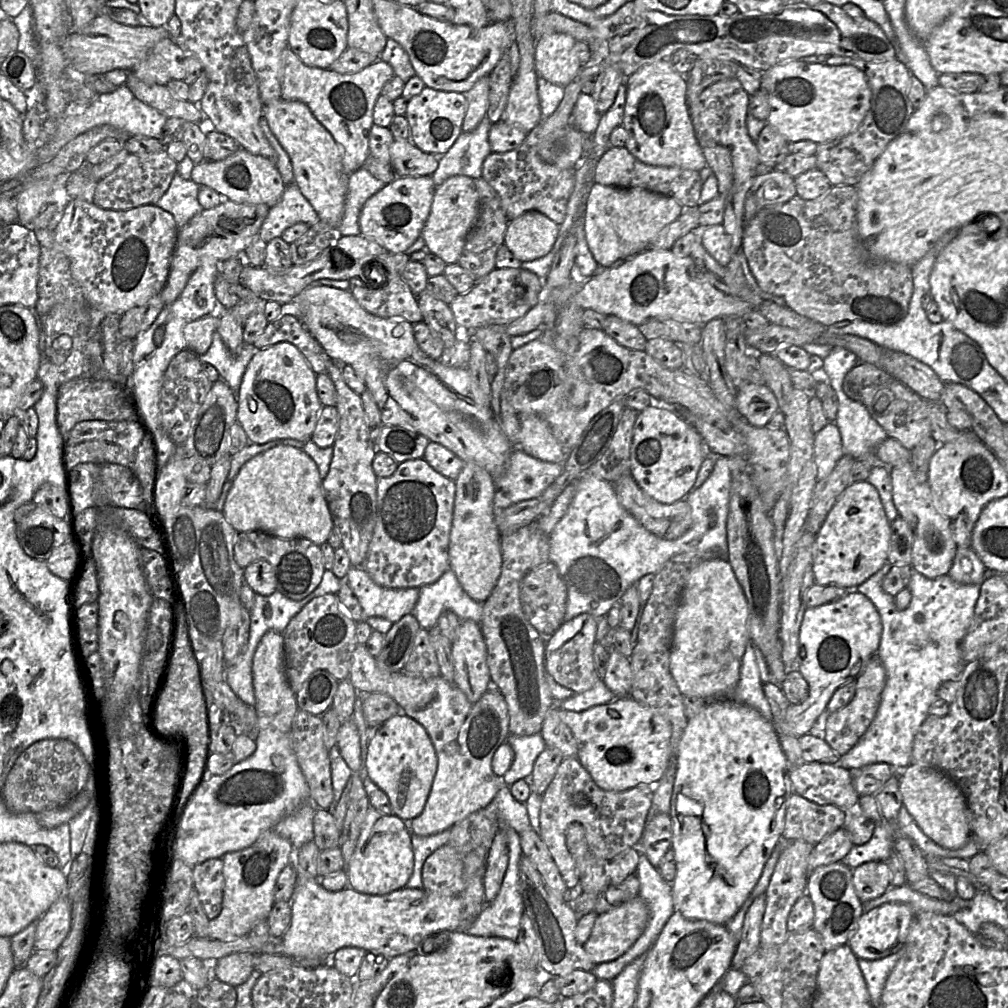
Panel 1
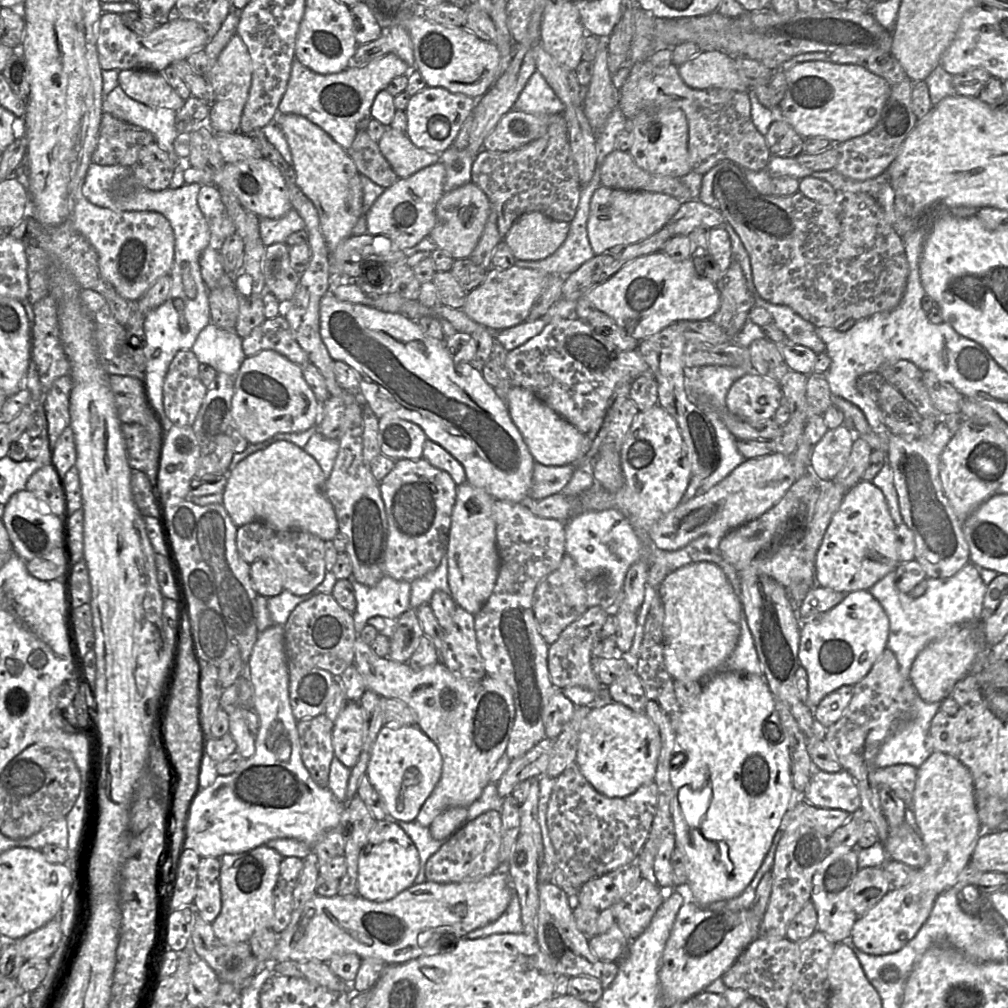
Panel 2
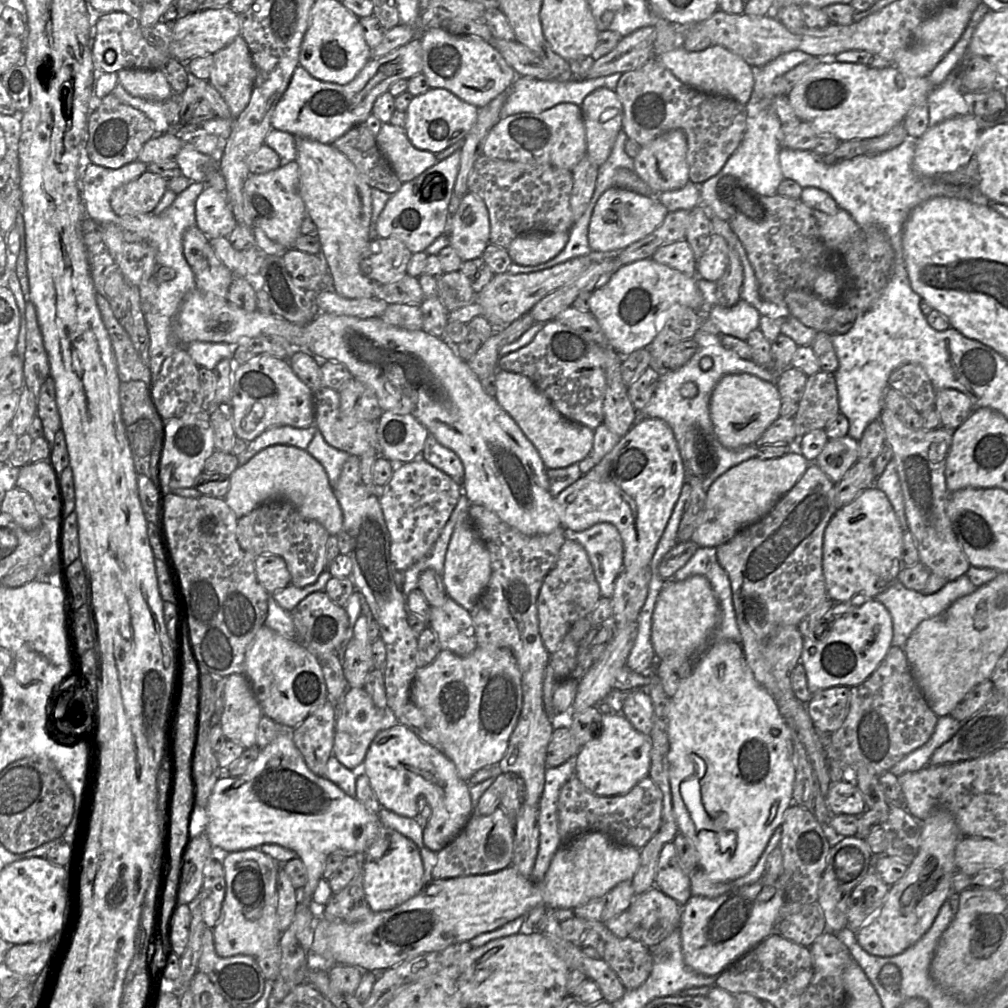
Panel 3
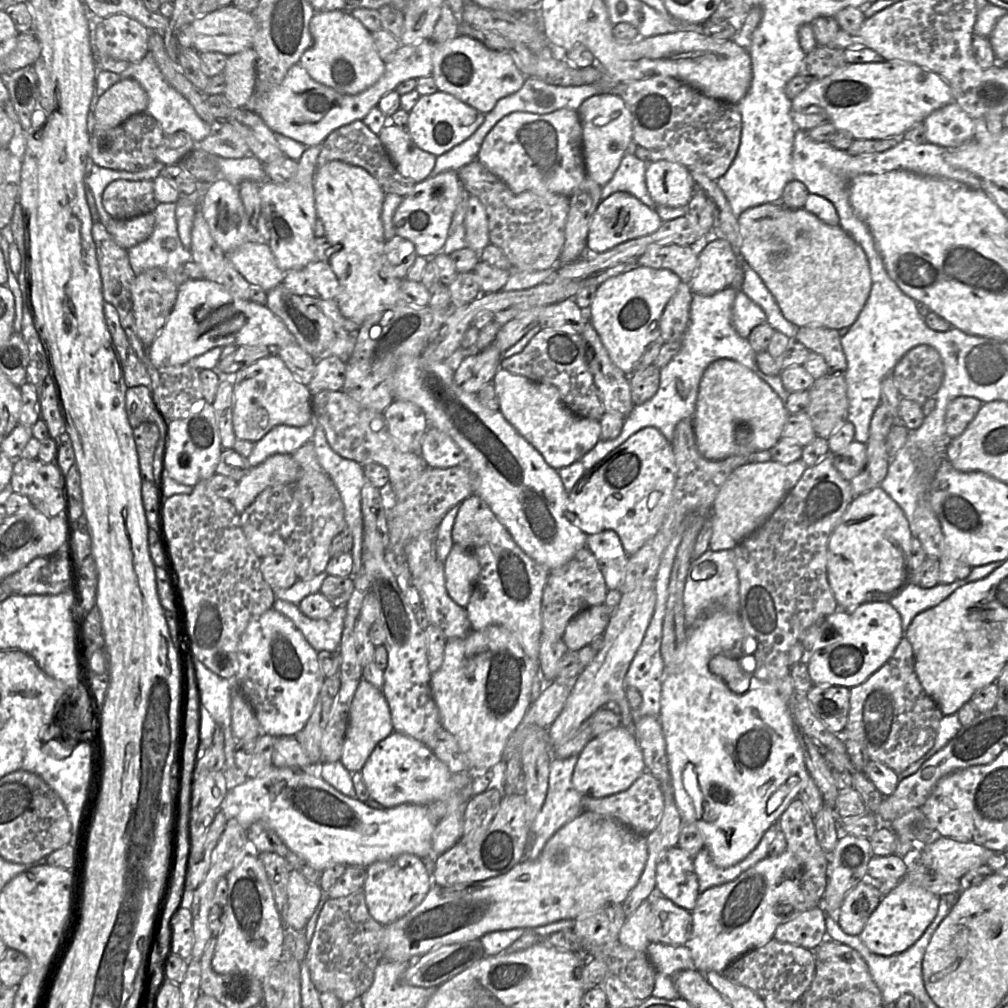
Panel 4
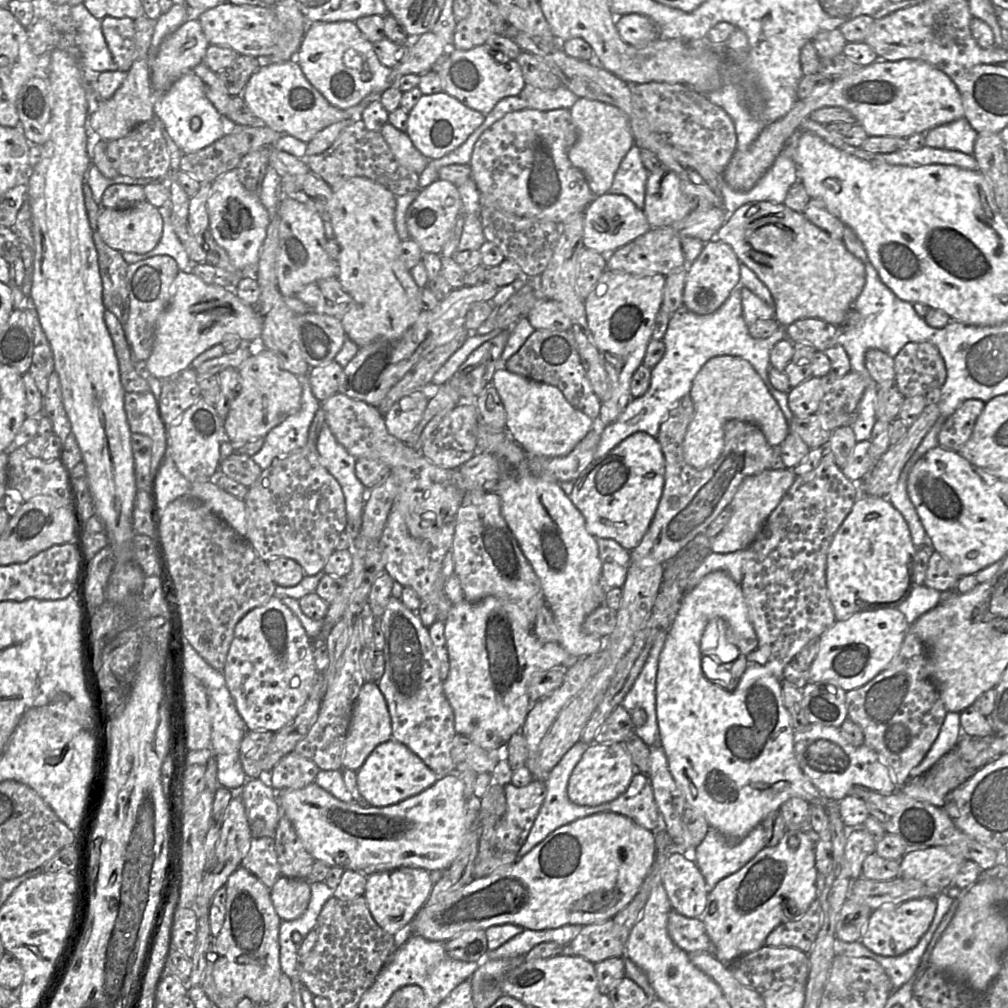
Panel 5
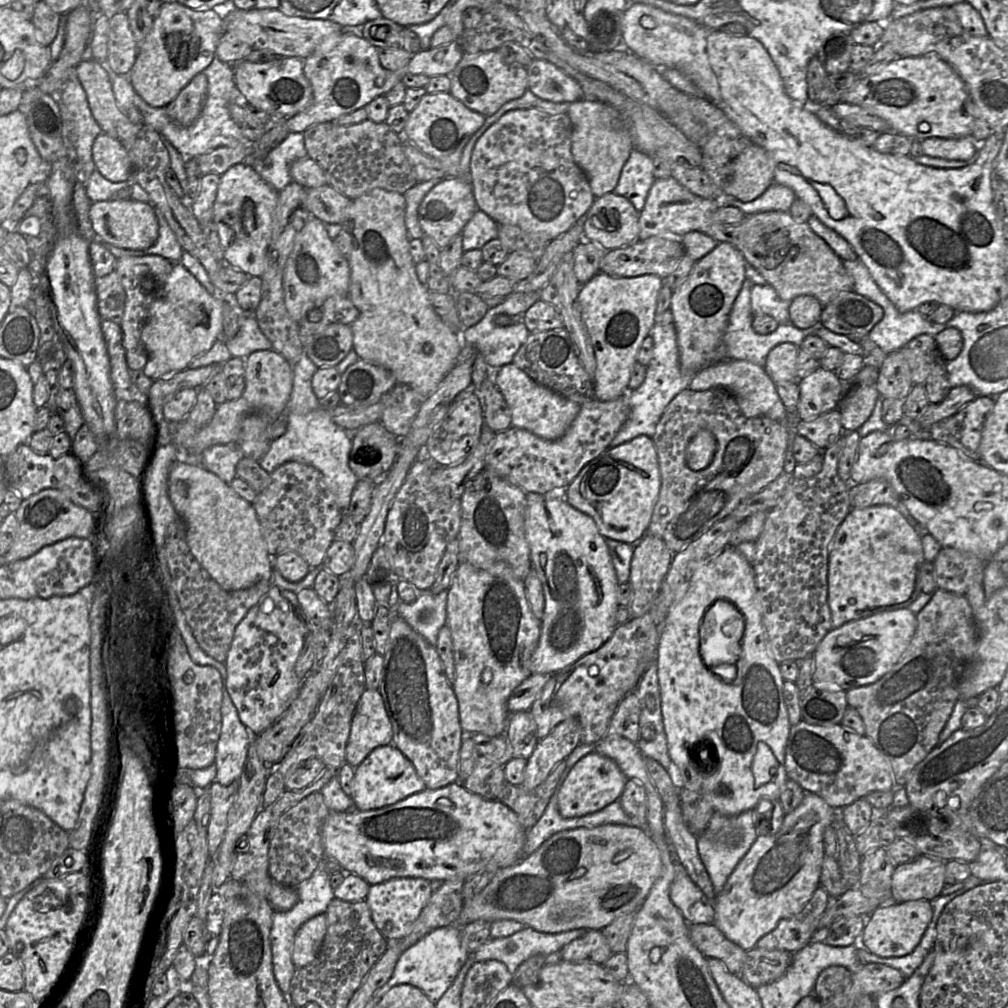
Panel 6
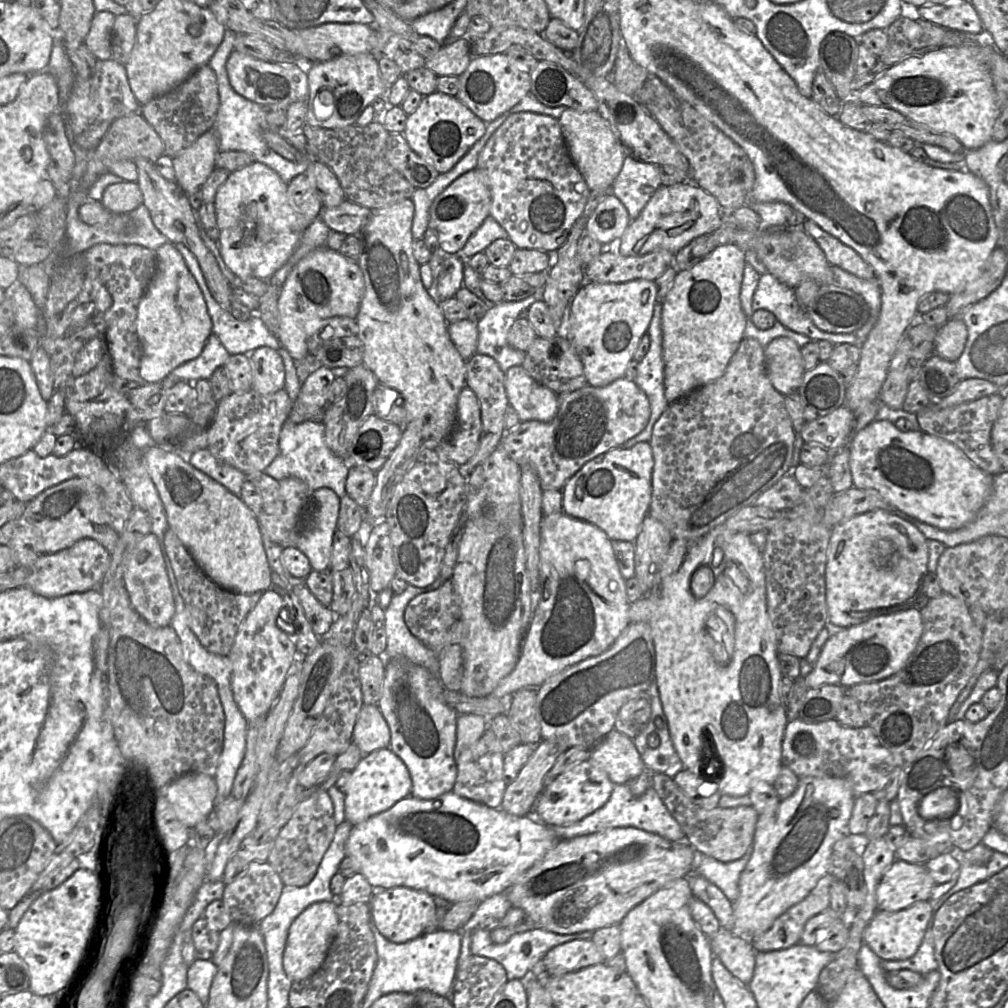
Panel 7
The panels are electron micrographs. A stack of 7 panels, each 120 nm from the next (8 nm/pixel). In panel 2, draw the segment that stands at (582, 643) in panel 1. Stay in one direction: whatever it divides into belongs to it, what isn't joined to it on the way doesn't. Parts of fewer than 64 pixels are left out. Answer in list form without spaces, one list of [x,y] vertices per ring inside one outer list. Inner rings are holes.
[[[600,606],[589,607],[549,646],[548,670],[554,687],[563,689],[579,686],[598,694],[603,685],[594,671],[591,649],[595,636],[601,631],[610,612],[613,611],[606,611]]]

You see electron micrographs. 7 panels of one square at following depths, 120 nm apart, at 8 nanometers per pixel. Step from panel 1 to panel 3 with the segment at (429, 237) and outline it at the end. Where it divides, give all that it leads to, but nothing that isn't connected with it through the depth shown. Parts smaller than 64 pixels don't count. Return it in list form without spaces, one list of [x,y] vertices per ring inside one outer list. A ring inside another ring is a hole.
[[[468,191],[461,197],[457,211],[449,216],[446,231],[451,246],[462,261],[482,257],[490,243],[490,220],[485,202]]]

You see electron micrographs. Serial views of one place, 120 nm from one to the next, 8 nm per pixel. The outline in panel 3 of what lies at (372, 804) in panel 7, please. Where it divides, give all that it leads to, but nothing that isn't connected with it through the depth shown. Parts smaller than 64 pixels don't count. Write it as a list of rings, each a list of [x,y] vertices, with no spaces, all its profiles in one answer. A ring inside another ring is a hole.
[[[389,722],[378,732],[366,753],[361,772],[369,778],[382,808],[415,819],[422,805],[430,807],[431,816],[424,823],[423,841],[425,847],[435,853],[451,842],[473,815],[470,786],[461,779],[454,763],[402,724]]]

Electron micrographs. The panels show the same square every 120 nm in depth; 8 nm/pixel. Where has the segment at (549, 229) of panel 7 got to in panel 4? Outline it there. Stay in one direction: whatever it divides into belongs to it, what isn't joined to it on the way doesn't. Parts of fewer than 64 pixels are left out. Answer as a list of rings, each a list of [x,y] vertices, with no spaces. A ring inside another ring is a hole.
[[[562,108],[548,114],[513,112],[503,117],[484,138],[477,158],[503,180],[515,194],[530,191],[538,195],[558,193],[570,197],[587,177],[582,151],[582,126],[577,110]]]

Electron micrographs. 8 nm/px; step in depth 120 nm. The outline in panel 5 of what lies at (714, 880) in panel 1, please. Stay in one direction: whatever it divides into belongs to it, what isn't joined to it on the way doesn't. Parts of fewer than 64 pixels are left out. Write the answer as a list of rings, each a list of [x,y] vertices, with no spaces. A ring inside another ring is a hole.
[[[724,571],[710,572],[684,595],[667,634],[656,678],[657,722],[660,745],[686,806],[701,811],[711,828],[720,831],[731,842],[737,842],[761,824],[768,815],[779,811],[782,804],[790,798],[800,797],[809,804],[819,805],[824,809],[835,807],[836,801],[822,794],[800,768],[794,750],[795,730],[783,701],[782,681],[772,676],[764,665],[753,661],[749,661],[733,691],[728,691],[707,678],[702,669],[700,644],[706,625],[714,618],[722,618],[727,622],[727,639],[740,653],[747,655],[756,650],[758,639],[749,619],[741,586]]]

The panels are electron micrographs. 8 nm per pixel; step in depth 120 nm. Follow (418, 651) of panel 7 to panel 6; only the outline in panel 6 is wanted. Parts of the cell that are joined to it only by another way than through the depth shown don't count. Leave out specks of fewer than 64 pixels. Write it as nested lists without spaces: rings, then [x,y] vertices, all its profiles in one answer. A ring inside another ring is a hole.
[[[431,591],[418,593],[412,603],[399,602],[392,610],[403,618],[428,643],[436,646],[439,630],[446,625],[447,591],[433,594]]]

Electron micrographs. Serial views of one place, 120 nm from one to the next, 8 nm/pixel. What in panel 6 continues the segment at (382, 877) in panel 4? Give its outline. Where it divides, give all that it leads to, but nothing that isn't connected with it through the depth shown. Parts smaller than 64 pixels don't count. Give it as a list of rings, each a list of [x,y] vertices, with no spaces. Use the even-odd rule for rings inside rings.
[[[392,878],[369,887],[366,902],[369,906],[372,920],[379,932],[387,939],[401,939],[407,936],[422,909],[432,895],[430,881],[424,878]]]

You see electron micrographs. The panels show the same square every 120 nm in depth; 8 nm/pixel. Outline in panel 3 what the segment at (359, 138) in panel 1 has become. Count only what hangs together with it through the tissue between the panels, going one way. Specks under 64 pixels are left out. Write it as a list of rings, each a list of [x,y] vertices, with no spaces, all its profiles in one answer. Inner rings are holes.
[[[421,39],[410,42],[378,58],[371,58],[355,78],[344,85],[318,80],[298,65],[289,85],[275,106],[271,126],[296,138],[309,138],[324,144],[336,139],[358,124],[364,124],[372,113],[375,100],[397,80],[410,79],[423,70]]]

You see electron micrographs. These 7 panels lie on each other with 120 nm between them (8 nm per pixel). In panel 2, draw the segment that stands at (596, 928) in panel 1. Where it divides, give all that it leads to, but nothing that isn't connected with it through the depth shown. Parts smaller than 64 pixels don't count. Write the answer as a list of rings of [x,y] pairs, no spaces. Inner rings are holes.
[[[617,923],[604,934],[589,938],[592,953],[603,961],[618,961],[626,953],[630,941],[625,937]]]

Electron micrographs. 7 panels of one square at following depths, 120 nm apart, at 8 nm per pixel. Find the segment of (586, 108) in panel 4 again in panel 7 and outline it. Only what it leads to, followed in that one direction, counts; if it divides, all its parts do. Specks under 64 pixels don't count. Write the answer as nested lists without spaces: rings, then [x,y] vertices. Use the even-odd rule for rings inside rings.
[[[566,108],[558,118],[568,153],[590,190],[611,190],[628,152],[611,130],[609,122],[596,111]]]

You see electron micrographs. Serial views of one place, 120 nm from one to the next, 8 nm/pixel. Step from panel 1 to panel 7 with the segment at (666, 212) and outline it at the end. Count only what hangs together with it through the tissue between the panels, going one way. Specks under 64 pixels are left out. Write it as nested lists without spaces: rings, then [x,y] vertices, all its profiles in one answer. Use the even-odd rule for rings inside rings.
[[[613,193],[604,197],[585,224],[585,234],[603,245],[603,250],[613,249],[631,219],[623,203]]]

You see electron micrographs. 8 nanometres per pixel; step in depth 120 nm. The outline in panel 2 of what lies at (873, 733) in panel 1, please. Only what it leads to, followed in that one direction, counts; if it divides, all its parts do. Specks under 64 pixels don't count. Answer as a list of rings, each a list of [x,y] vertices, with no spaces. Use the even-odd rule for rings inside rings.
[[[969,562],[950,578],[927,577],[927,589],[918,598],[899,591],[895,580],[896,571],[892,570],[868,591],[879,601],[889,618],[887,648],[895,654],[900,672],[904,677],[910,679],[912,664],[918,653],[927,644],[959,625],[970,625],[974,628],[978,645],[978,655],[971,667],[970,674],[975,675],[988,665],[991,648],[984,645],[980,634],[981,612],[987,586],[981,579],[977,566]],[[919,694],[912,703],[912,719],[888,737],[874,761],[875,768],[909,764],[918,768],[932,754],[925,746],[930,723],[941,702],[925,702]]]

